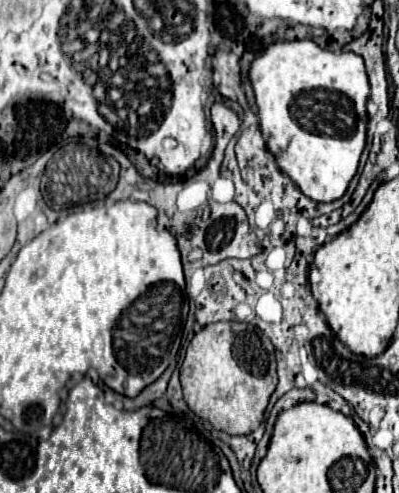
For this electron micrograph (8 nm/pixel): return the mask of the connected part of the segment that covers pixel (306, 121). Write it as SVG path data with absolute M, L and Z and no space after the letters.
M312 40L276 42L252 62L250 82L256 94L260 130L262 134L270 134L266 146L274 154L280 170L292 178L302 194L316 202L334 202L342 198L358 170L366 146L366 102L370 98L370 82L366 78L364 60L354 52L334 54Z

